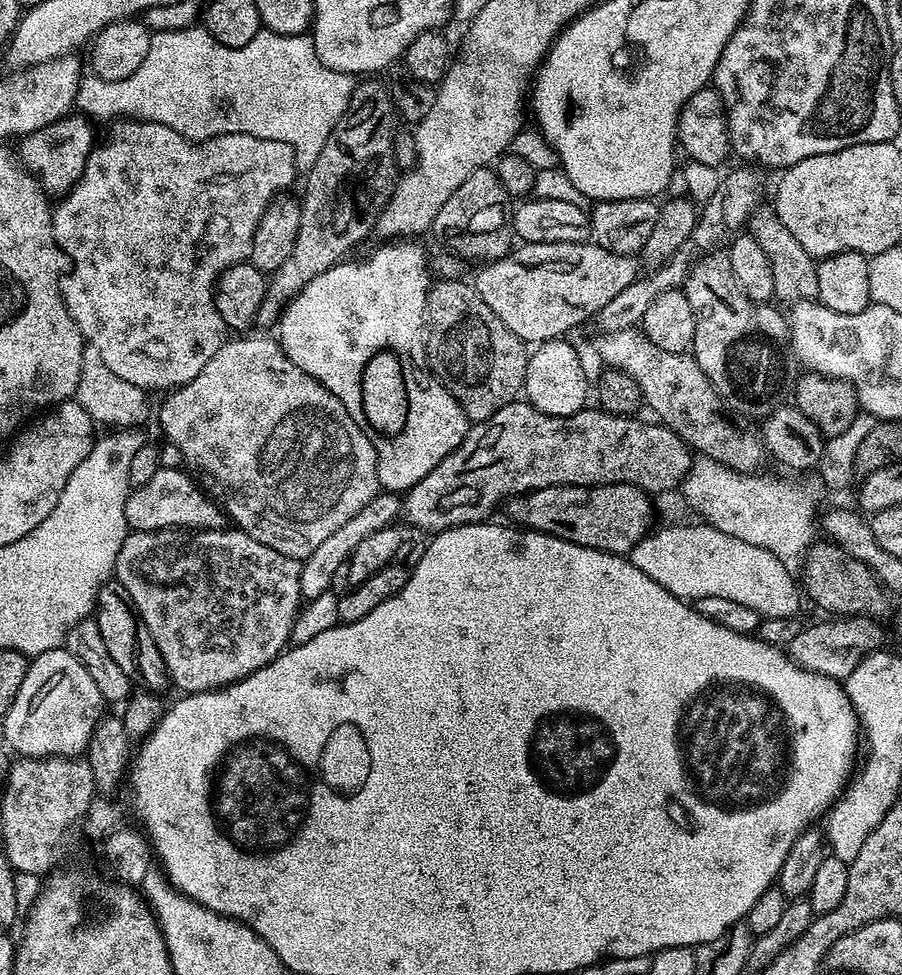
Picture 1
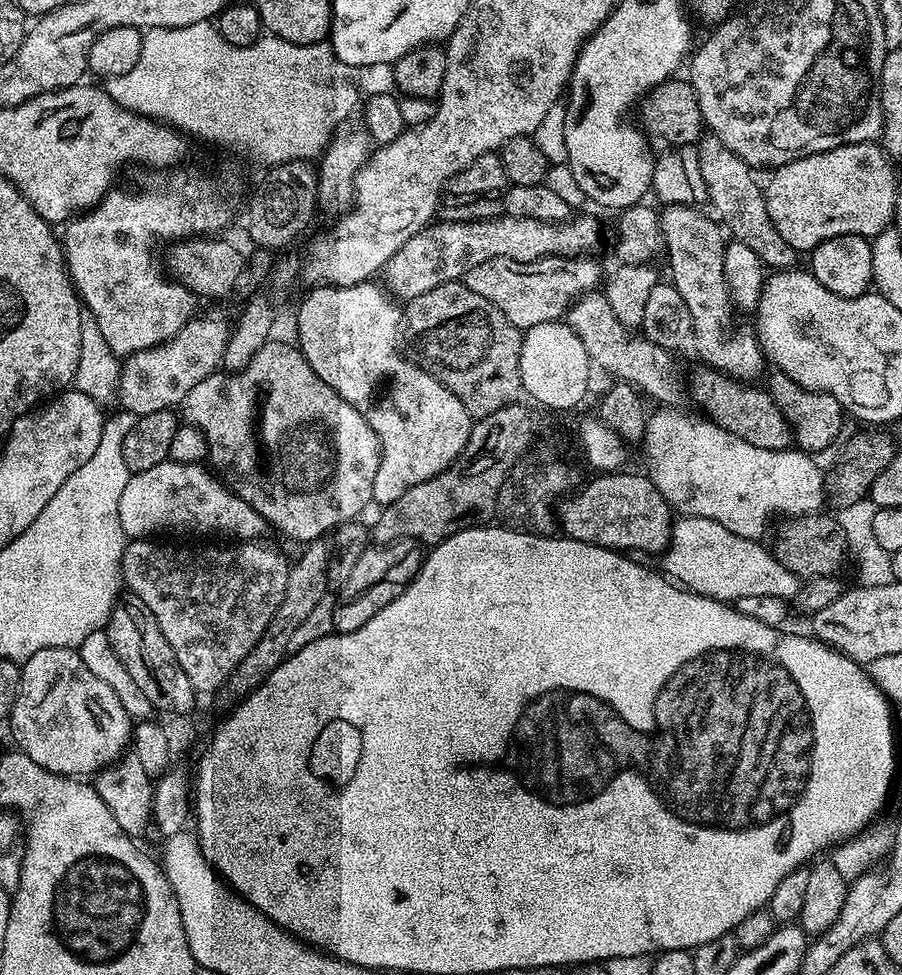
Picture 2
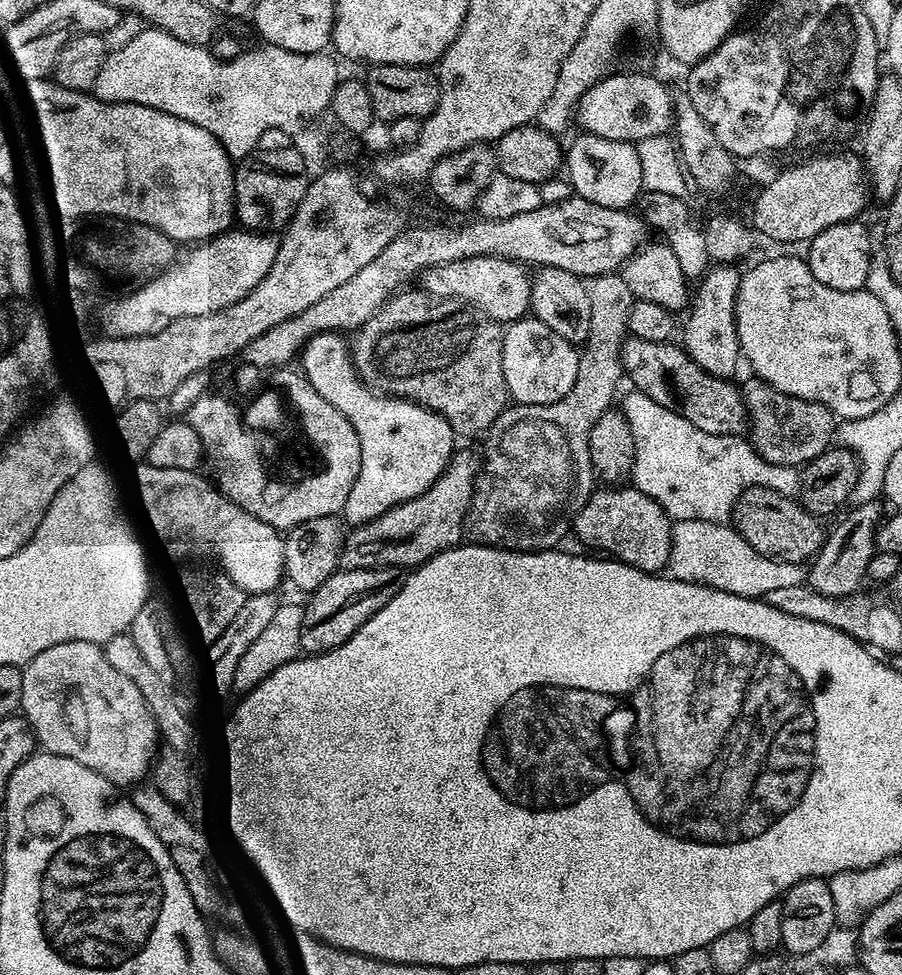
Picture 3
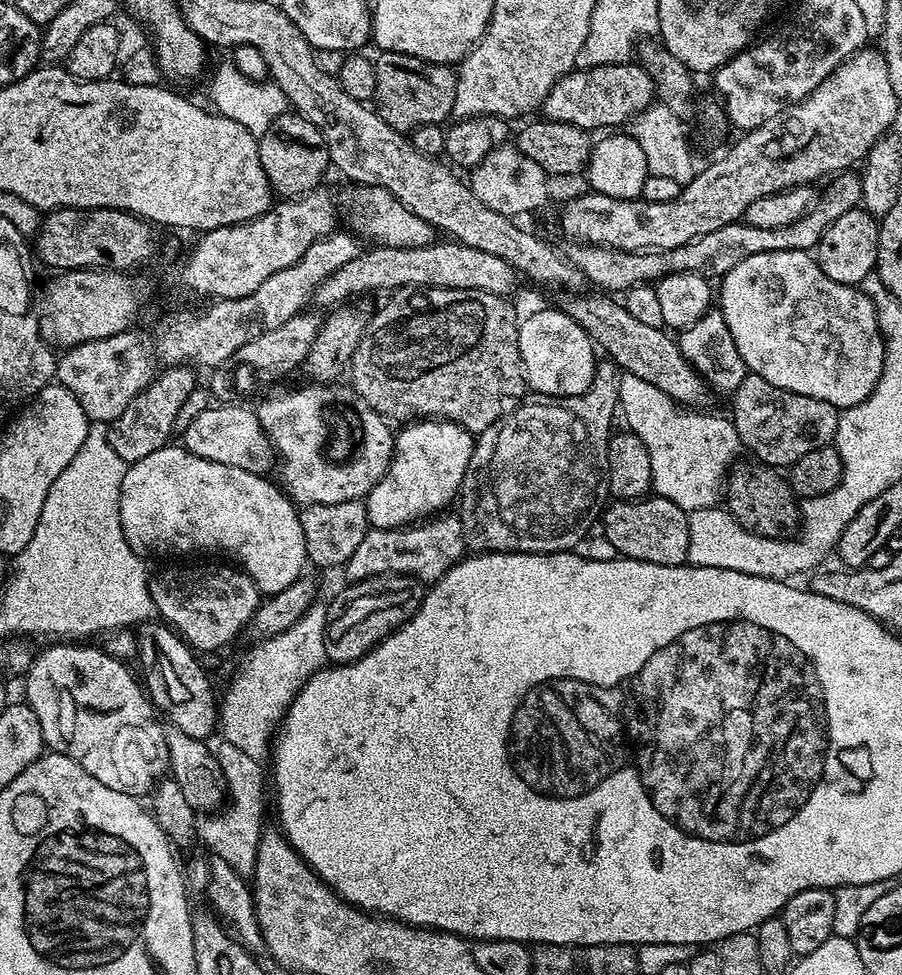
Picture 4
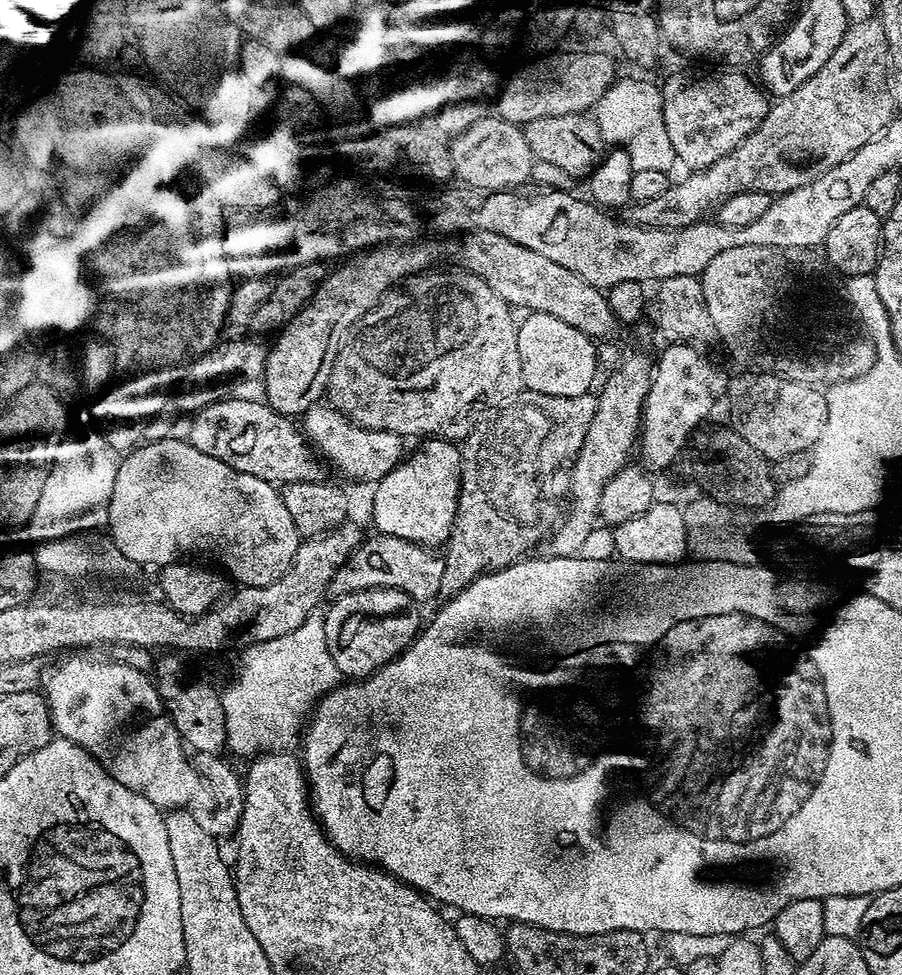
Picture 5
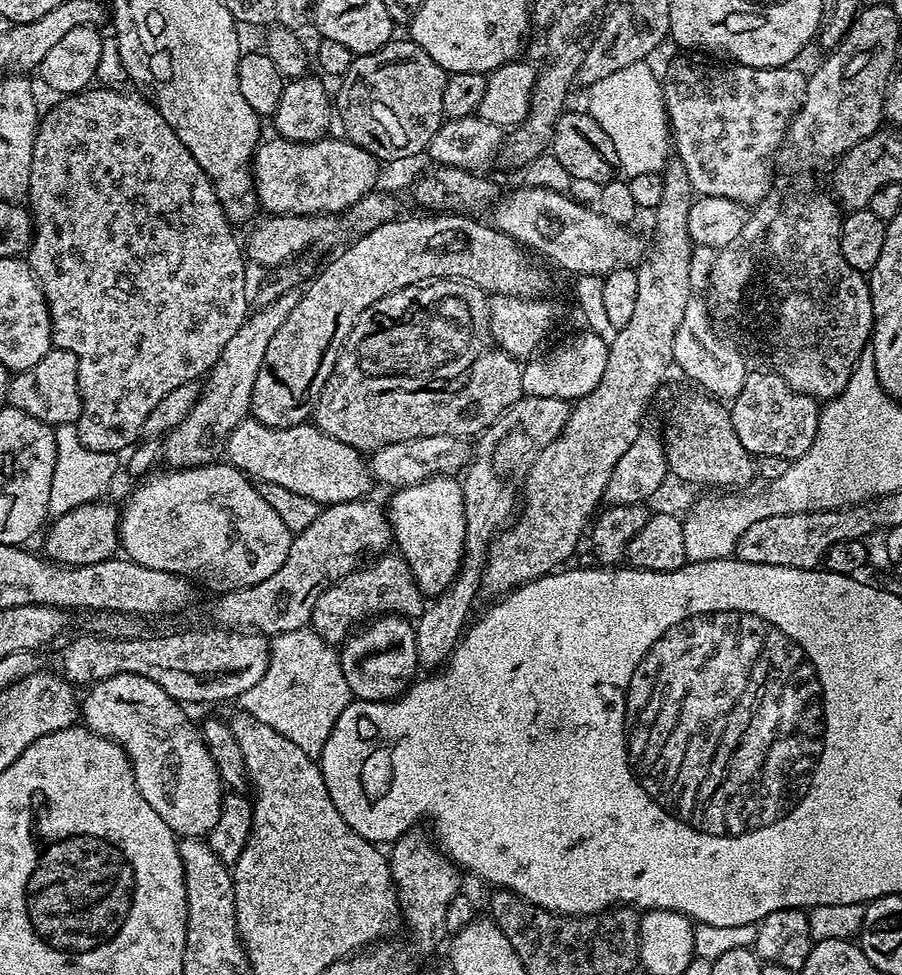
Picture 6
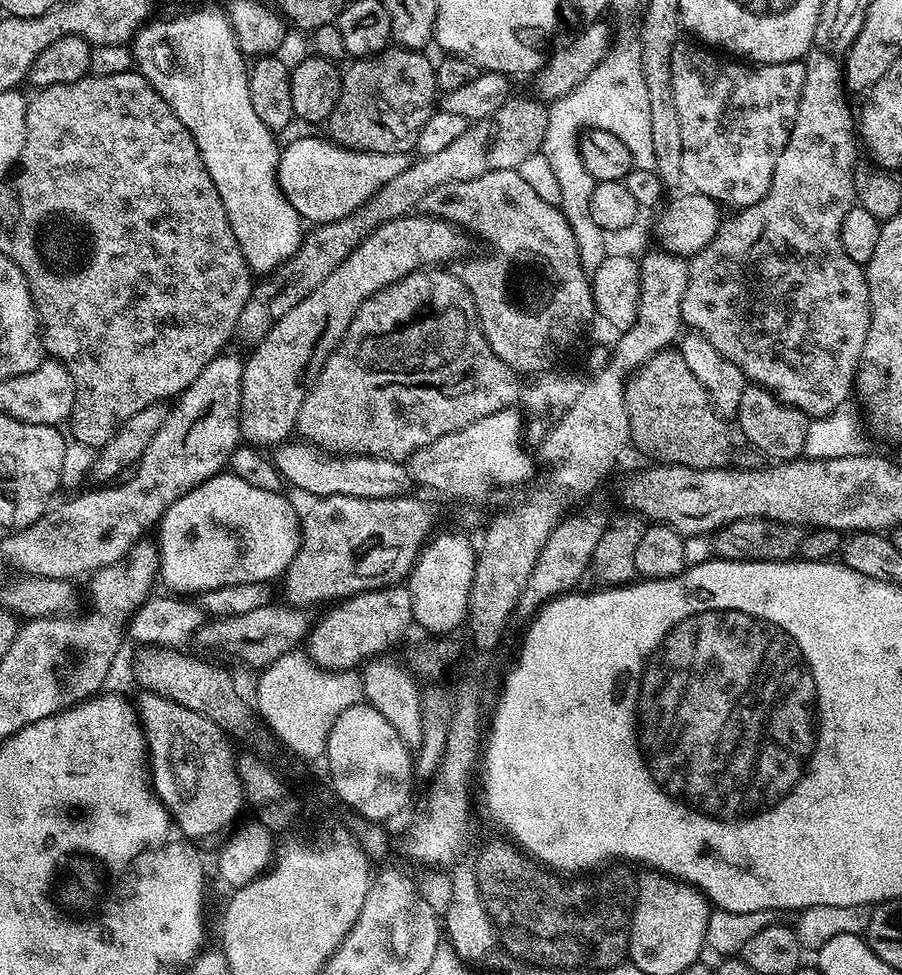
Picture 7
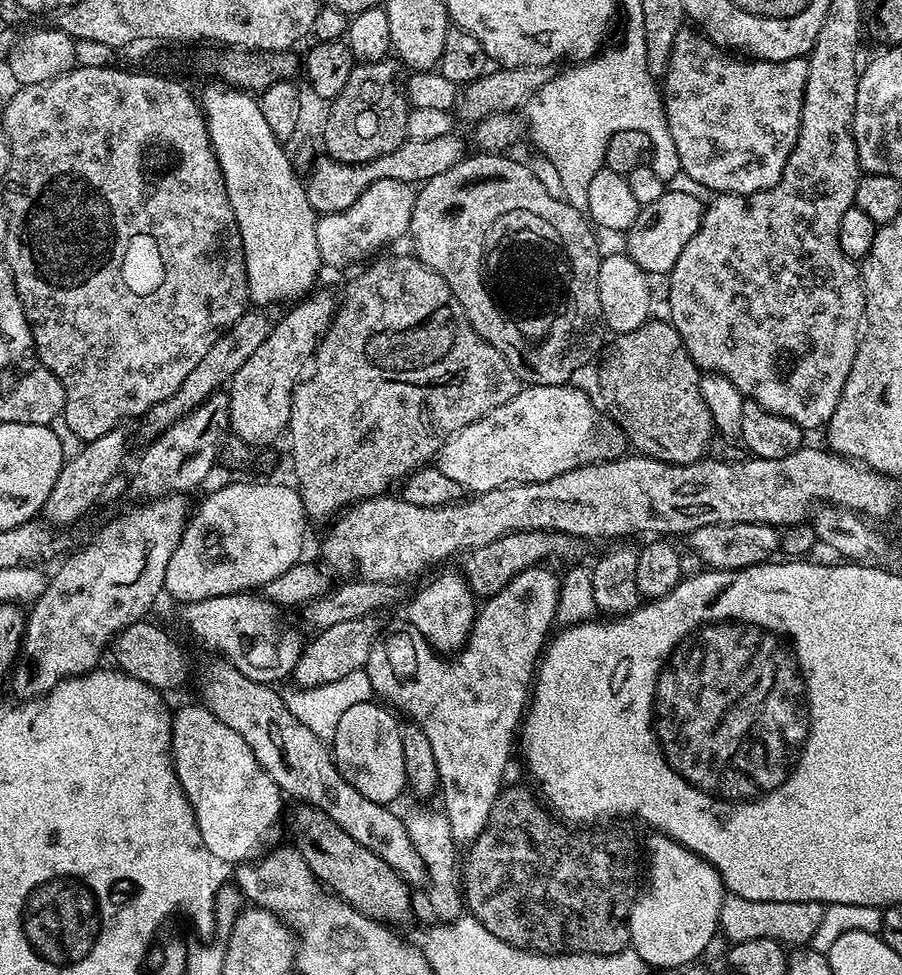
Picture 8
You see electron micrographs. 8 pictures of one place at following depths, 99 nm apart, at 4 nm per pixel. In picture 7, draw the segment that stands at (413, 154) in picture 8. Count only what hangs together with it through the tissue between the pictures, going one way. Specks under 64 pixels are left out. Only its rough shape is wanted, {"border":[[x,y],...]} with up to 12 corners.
{"border":[[331,138],[283,145],[278,180],[301,221],[354,214],[409,163]]}

